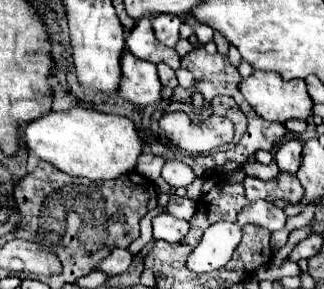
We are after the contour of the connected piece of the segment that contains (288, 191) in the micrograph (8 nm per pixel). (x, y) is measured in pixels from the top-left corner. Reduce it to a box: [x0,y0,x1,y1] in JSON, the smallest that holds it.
[243,172,305,208]

